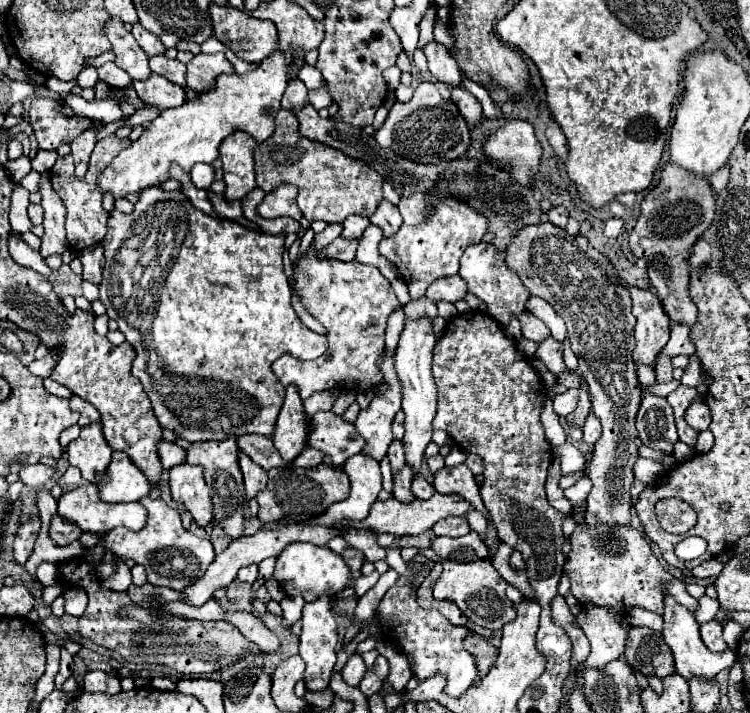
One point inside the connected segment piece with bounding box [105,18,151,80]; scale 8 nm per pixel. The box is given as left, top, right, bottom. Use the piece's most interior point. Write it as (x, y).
(128, 55)

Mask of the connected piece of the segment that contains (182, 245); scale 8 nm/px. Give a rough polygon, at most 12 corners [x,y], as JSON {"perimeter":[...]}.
{"perimeter":[[145,188],[99,284],[163,428],[271,436],[325,354],[285,234]]}

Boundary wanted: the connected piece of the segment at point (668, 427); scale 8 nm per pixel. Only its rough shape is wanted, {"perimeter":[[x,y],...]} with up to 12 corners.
{"perimeter":[[643,396],[637,432],[645,446],[673,452],[679,440],[667,398]]}

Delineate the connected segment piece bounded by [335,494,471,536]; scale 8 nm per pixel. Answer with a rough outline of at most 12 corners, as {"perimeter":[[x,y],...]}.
{"perimeter":[[455,494],[411,504],[377,500],[361,522],[377,534],[421,534],[437,520],[465,516],[471,504]]}

